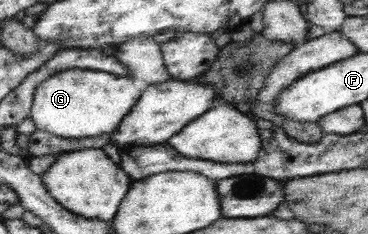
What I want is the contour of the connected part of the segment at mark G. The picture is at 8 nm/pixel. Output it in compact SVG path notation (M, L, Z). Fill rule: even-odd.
M66 69L51 74L38 83L32 99L31 119L34 121L37 130L50 132L64 139L86 139L104 135L117 129L125 115L136 105L142 89L134 83L132 77L118 77L107 71L92 69Z

